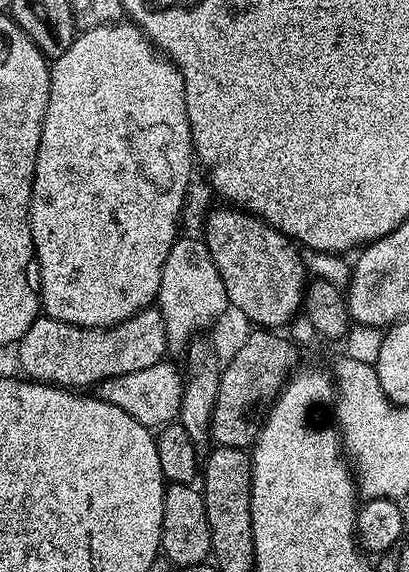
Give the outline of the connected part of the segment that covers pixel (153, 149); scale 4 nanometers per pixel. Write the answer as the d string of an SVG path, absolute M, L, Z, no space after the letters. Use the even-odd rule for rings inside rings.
M130 22L97 26L88 32L80 31L73 46L69 46L65 54L57 57L50 65L50 69L49 106L45 110L45 122L37 150L37 166L33 174L29 209L41 308L54 320L69 322L73 326L112 328L114 324L125 322L136 316L141 309L152 307L156 303L161 286L162 267L177 239L179 215L183 212L183 203L187 200L187 187L191 184L191 160L193 164L191 127L187 117L187 87L177 65L158 51L137 25Z

